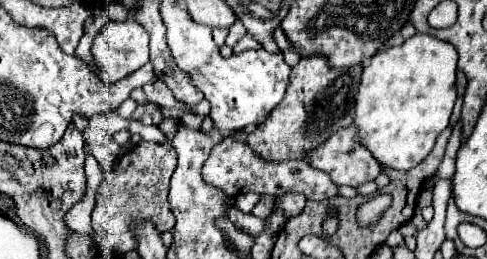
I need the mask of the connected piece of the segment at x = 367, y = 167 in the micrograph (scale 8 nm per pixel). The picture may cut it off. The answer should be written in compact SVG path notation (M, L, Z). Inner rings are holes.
M348 125L346 129L340 129L328 141L324 141L322 145L318 145L318 149L306 151L304 157L308 159L310 167L324 171L336 185L358 187L358 185L362 185L366 181L374 181L380 175L378 161L374 161L374 155L358 139L358 129L354 129L354 125Z

